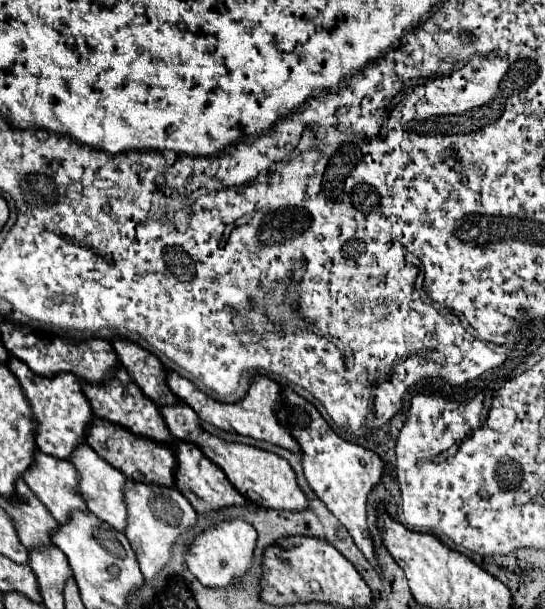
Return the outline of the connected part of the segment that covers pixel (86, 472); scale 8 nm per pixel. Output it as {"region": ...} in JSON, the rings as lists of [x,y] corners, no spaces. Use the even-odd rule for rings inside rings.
{"region":[[[87,443],[79,445],[79,449],[73,451],[71,463],[81,473],[81,483],[79,483],[81,497],[85,499],[89,511],[93,515],[97,515],[101,521],[109,523],[119,533],[125,533],[125,527],[127,527],[127,507],[125,507],[125,501],[123,501],[123,483],[127,483],[127,477],[121,471],[117,471],[115,467],[111,467],[107,461],[103,461]]]}

